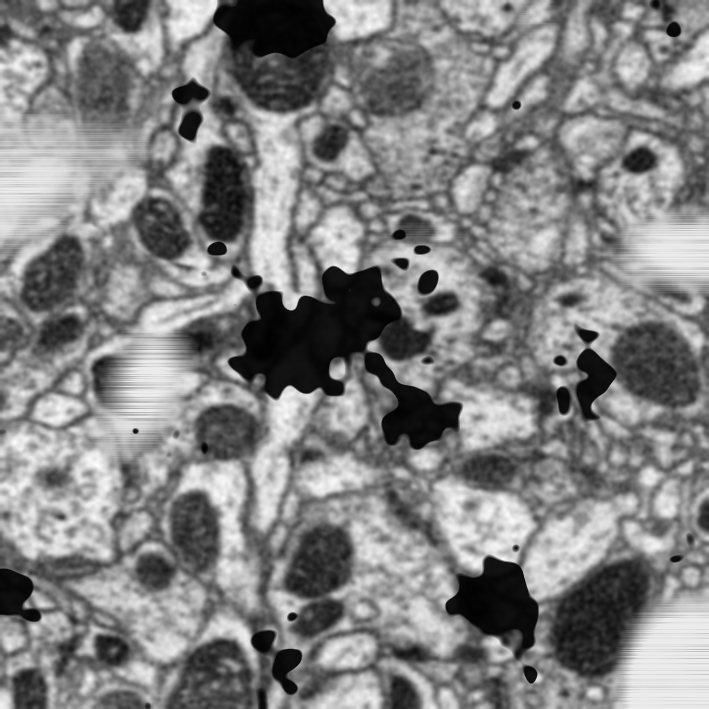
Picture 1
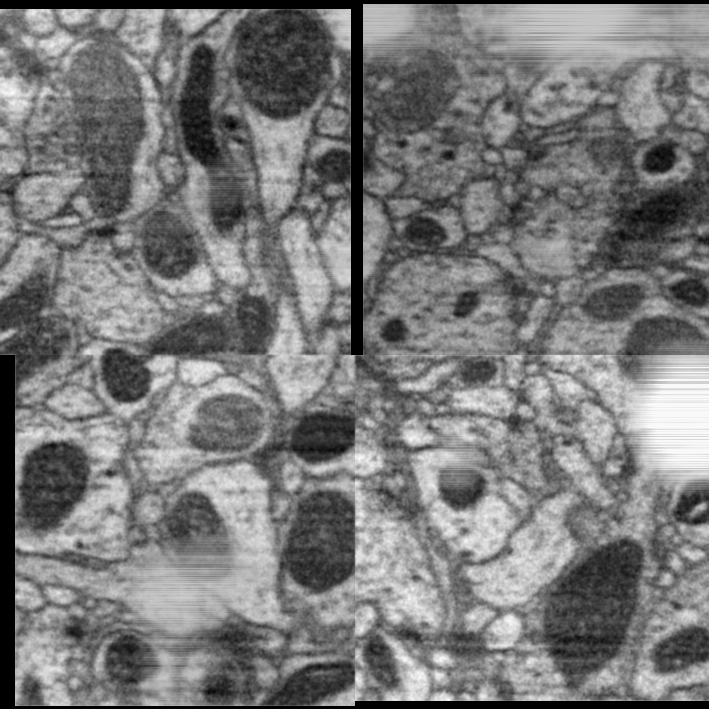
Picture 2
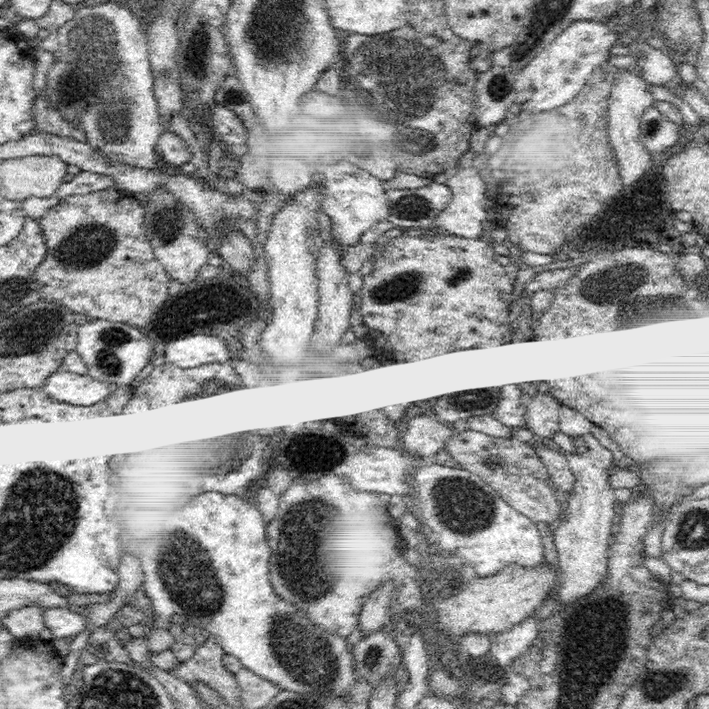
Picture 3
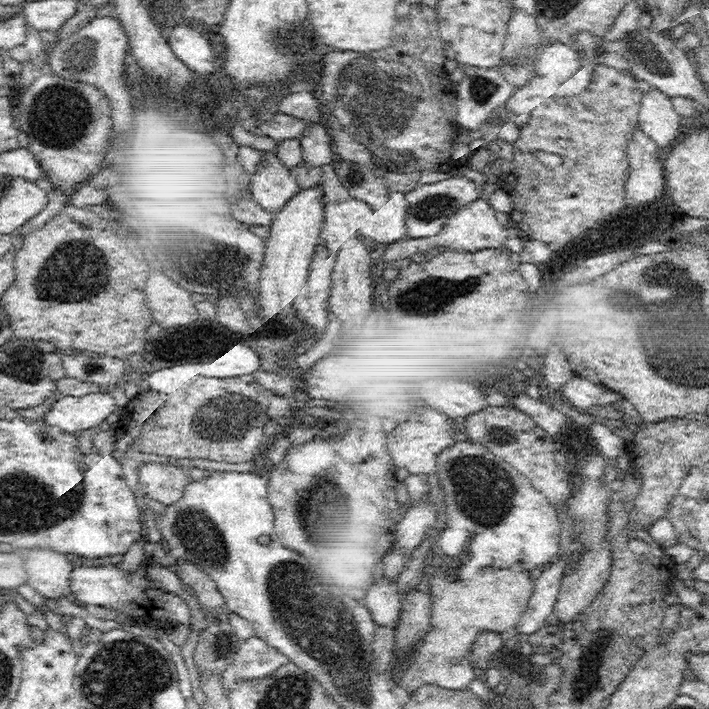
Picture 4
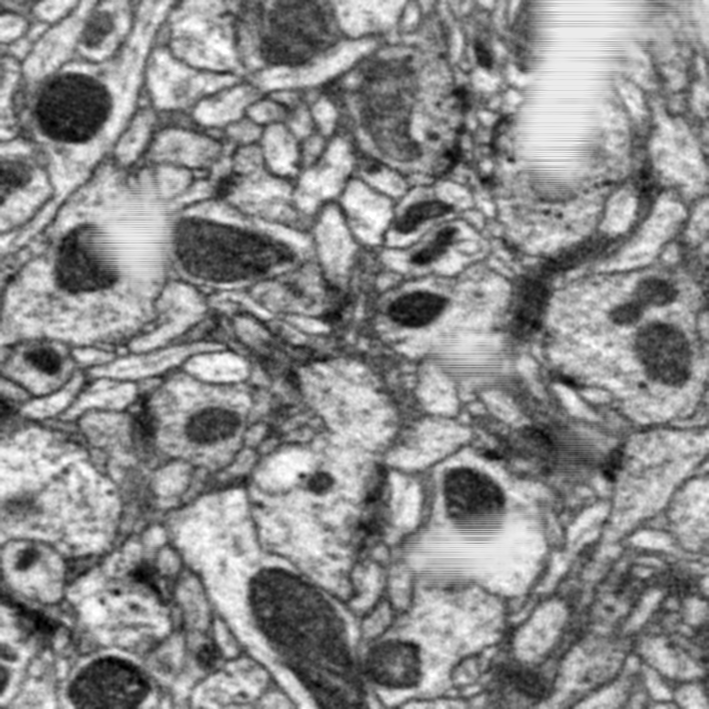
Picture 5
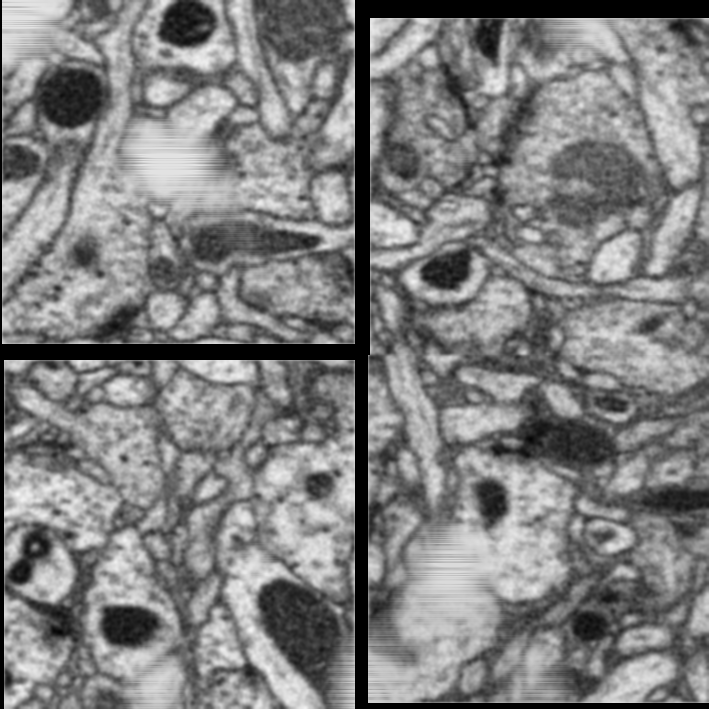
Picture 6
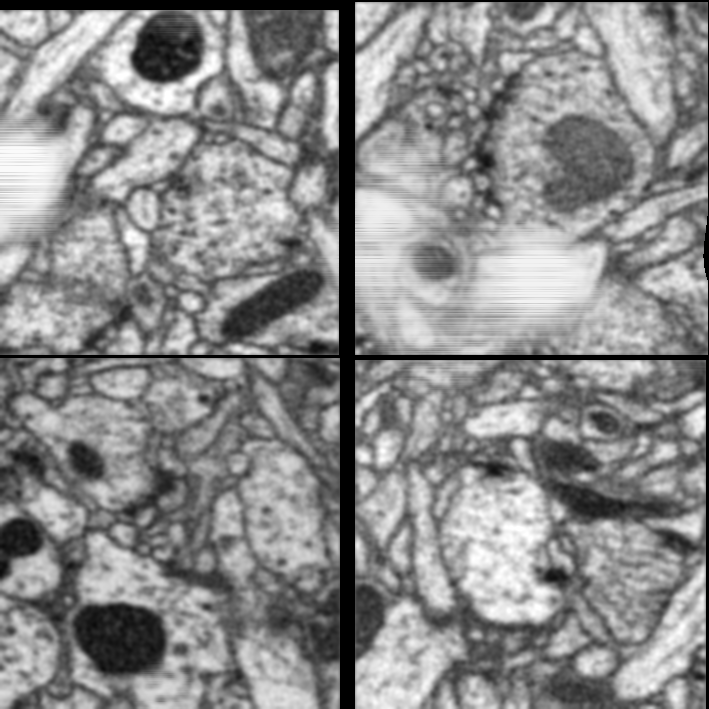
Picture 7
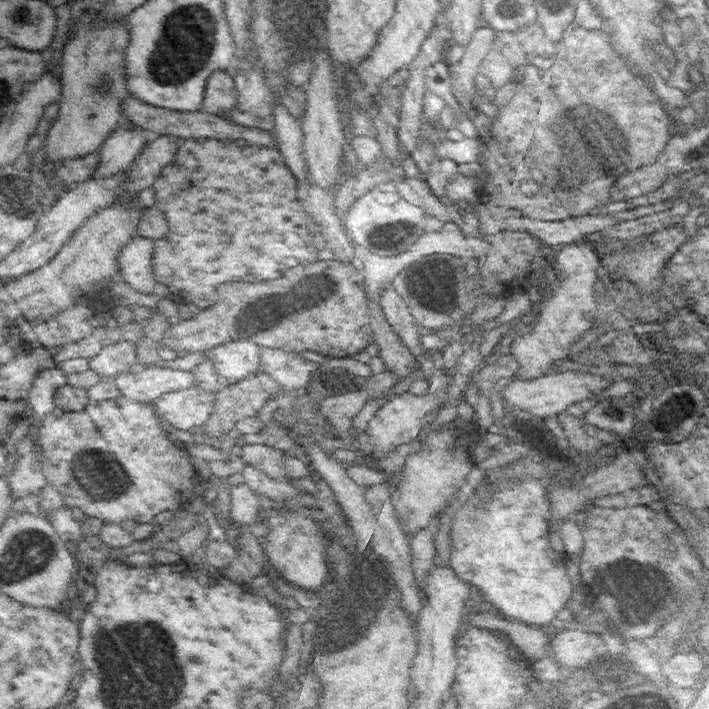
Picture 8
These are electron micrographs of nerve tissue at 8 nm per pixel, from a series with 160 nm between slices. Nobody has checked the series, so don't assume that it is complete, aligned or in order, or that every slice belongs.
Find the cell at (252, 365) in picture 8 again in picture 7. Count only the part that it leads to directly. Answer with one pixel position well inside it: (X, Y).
(221, 362)

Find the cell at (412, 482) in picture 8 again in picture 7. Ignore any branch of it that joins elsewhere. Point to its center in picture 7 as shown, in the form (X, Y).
(400, 553)

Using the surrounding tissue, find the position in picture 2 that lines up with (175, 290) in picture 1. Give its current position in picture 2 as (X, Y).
(161, 295)

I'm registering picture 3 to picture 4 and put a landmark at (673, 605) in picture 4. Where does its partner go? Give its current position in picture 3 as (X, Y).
(662, 634)

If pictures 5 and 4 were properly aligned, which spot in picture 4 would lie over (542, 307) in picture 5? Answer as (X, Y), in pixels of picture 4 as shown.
(556, 297)

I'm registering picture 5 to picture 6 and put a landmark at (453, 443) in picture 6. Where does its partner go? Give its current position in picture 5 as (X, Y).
(440, 450)

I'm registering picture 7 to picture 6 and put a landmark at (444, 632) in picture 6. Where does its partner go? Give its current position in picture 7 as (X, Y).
(428, 644)

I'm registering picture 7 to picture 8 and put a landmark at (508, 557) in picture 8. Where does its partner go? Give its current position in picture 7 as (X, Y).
(500, 575)

